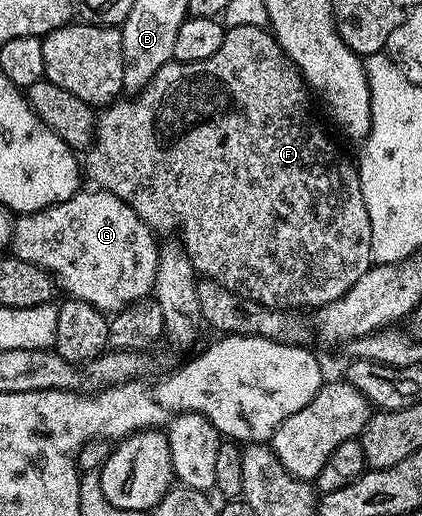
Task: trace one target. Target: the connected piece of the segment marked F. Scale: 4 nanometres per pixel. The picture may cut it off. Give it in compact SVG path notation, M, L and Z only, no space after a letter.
M235 26L229 28L223 38L223 46L219 46L219 50L215 50L215 54L211 54L211 58L203 58L199 62L191 62L183 64L180 62L170 62L164 64L162 68L155 74L155 78L151 78L151 82L147 82L147 86L143 91L136 93L132 98L121 98L116 102L108 105L104 109L105 112L96 117L95 127L93 129L93 142L83 152L83 172L86 177L90 176L94 180L98 189L115 194L115 198L119 198L123 202L127 202L127 206L131 206L131 210L135 210L135 214L153 230L154 233L169 232L172 228L178 228L181 231L179 243L185 247L185 253L191 258L193 263L193 271L200 274L206 280L212 280L214 284L220 286L224 291L234 292L248 300L259 302L268 308L283 308L286 310L316 310L323 307L327 303L335 302L336 299L342 299L351 286L366 274L371 263L374 261L371 254L371 218L367 218L367 206L363 202L363 190L361 189L361 179L357 177L357 169L351 163L348 164L343 157L337 153L335 145L329 141L329 136L323 129L317 125L317 120L313 117L313 108L309 105L309 96L311 97L311 89L305 83L305 79L301 76L301 71L291 62L289 55L279 46L279 42L274 38L272 31L265 28L256 28L255 26Z

